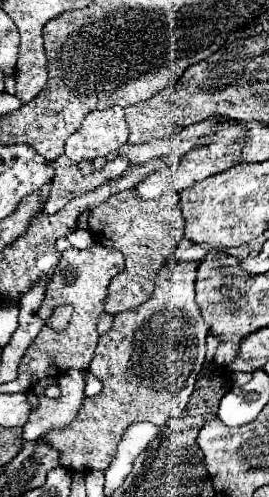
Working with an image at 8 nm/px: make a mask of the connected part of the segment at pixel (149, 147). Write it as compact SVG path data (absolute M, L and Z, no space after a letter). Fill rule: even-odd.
M162 137L162 139L146 141L146 143L140 143L140 145L124 143L124 145L116 151L116 155L118 155L118 157L126 157L130 165L144 165L146 161L152 161L152 159L158 159L160 155L170 153L168 139L170 139L170 137Z

